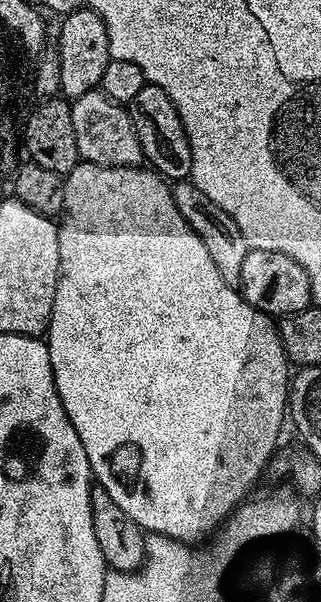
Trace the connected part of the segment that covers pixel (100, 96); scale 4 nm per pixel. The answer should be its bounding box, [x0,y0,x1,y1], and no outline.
[71,90,144,168]

